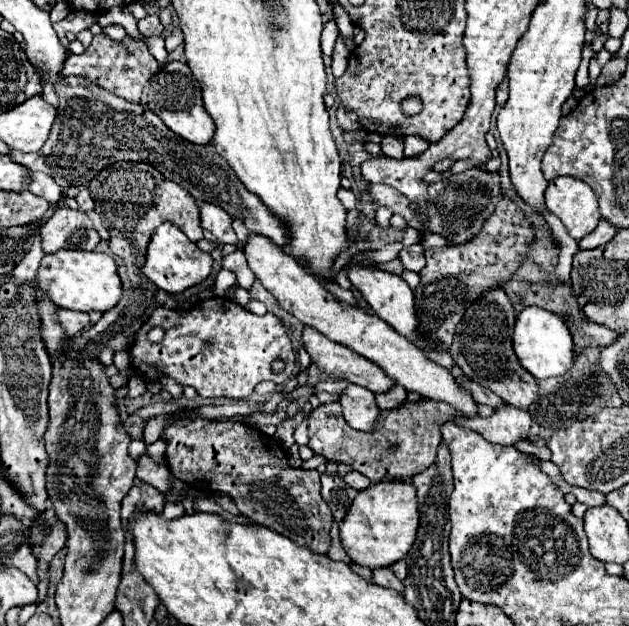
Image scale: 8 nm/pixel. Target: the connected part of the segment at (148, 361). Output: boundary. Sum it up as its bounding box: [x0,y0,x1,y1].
[128,297,296,399]

